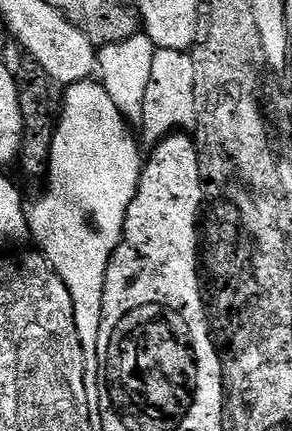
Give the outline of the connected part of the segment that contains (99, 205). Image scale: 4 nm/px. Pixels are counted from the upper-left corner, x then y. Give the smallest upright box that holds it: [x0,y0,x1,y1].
[27,34,155,398]

